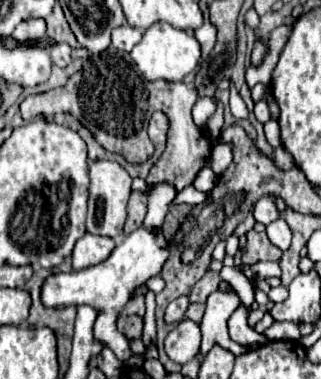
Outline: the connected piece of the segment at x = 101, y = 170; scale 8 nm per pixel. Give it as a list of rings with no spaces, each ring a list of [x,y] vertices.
[[[98,160],[90,164],[90,198],[88,198],[88,220],[86,230],[96,236],[118,238],[126,222],[126,204],[130,196],[130,174],[118,164],[108,160]]]

